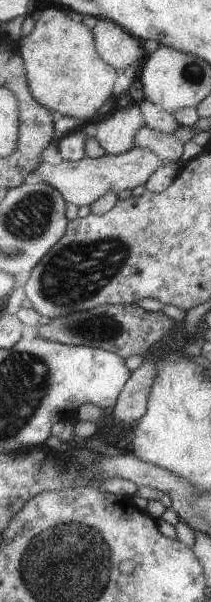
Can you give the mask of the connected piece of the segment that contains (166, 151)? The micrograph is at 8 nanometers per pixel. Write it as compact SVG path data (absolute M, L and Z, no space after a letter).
M143 124L133 136L133 146L154 153L162 163L182 164L182 143L172 133L159 133Z

